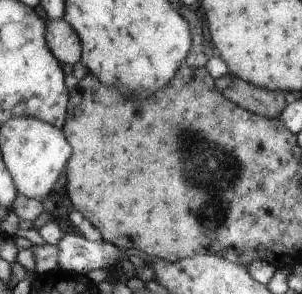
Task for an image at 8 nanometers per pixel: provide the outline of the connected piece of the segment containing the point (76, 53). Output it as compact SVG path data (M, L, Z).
M64 18L54 20L49 19L47 22L47 44L49 51L64 64L74 66L77 62L81 61L83 57L83 44L79 42L80 36L76 34L76 31L64 20Z

